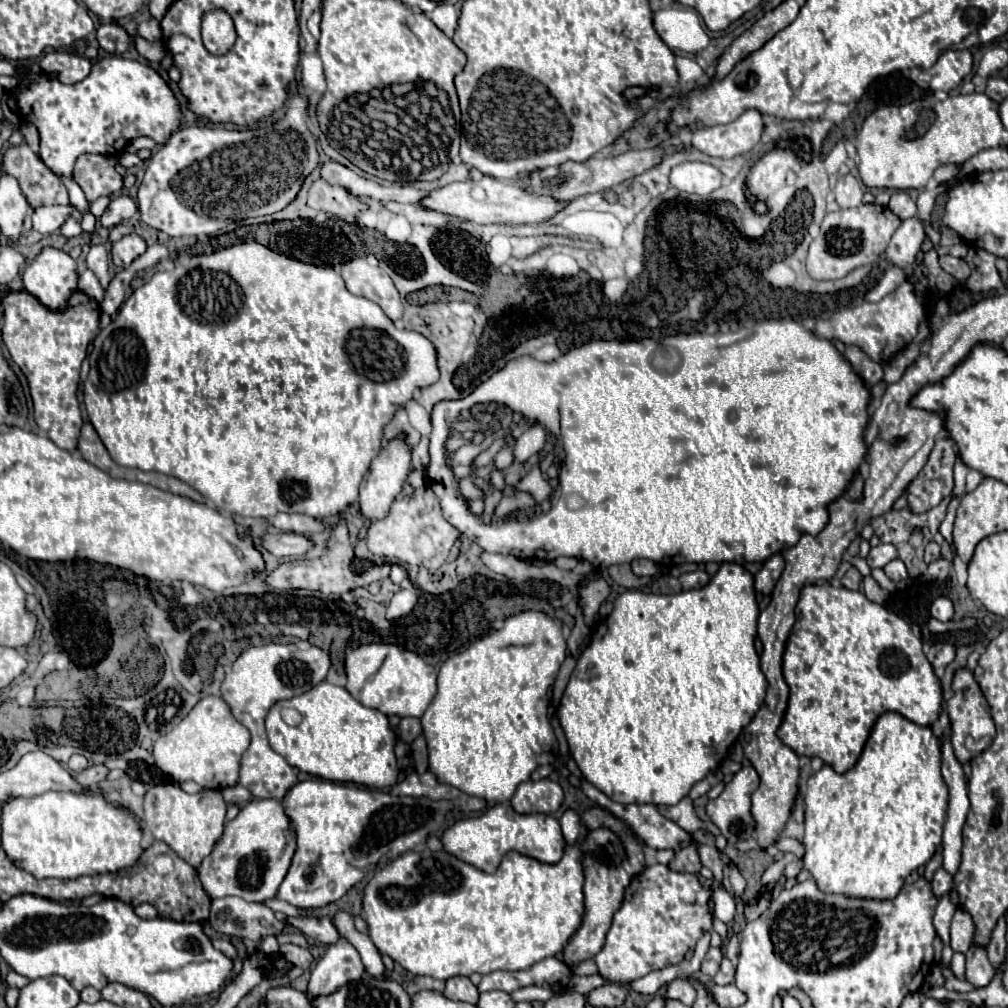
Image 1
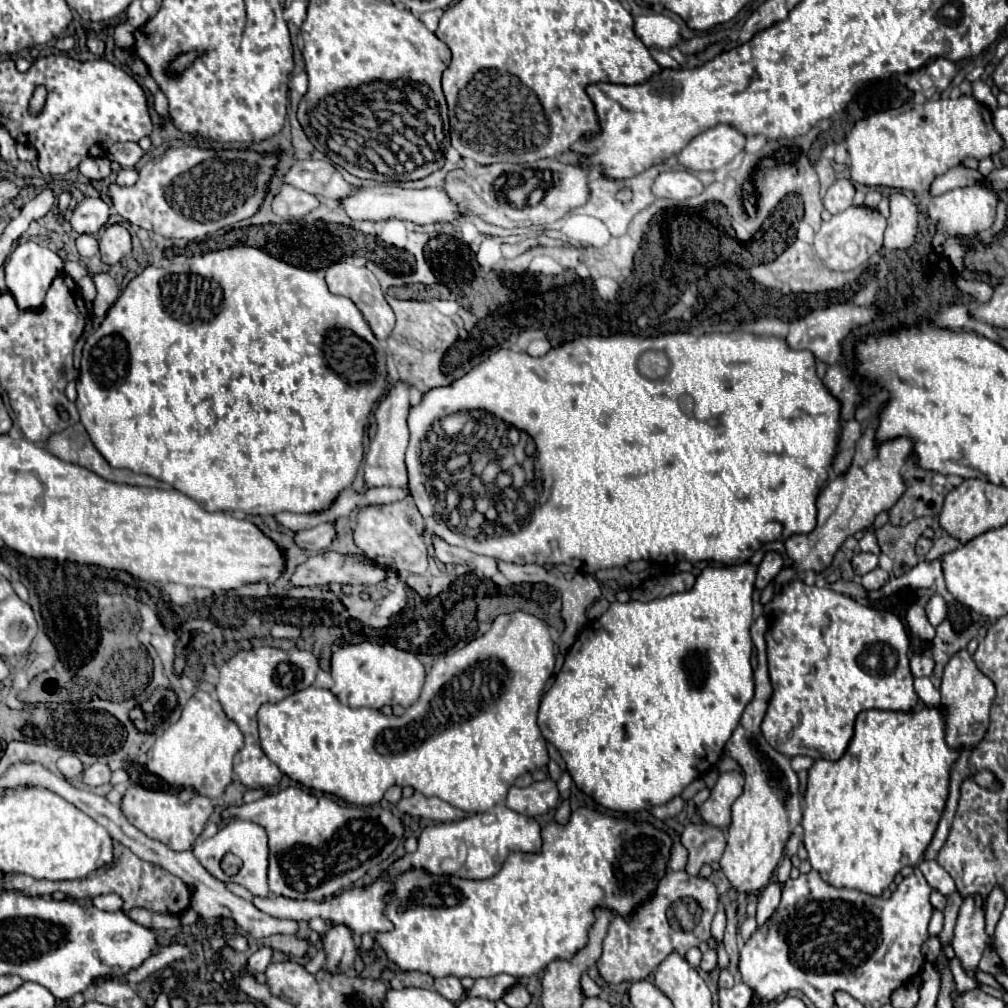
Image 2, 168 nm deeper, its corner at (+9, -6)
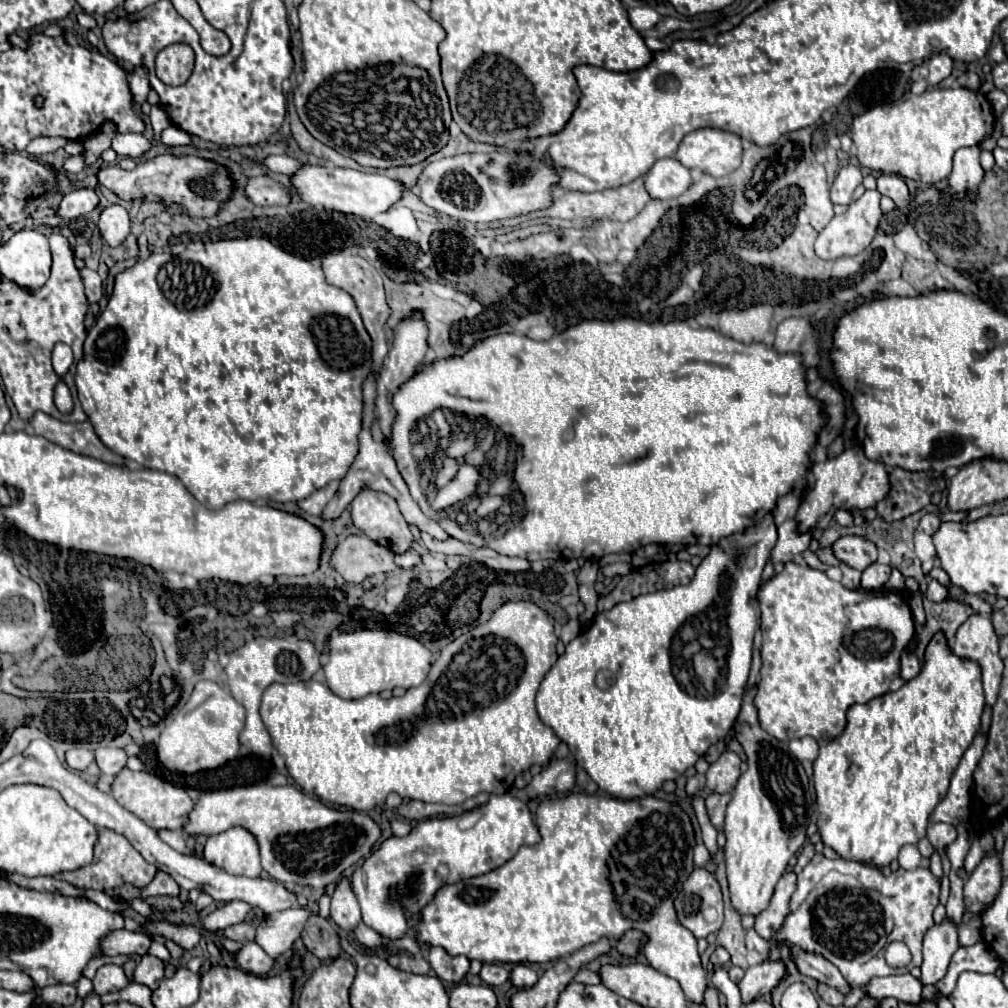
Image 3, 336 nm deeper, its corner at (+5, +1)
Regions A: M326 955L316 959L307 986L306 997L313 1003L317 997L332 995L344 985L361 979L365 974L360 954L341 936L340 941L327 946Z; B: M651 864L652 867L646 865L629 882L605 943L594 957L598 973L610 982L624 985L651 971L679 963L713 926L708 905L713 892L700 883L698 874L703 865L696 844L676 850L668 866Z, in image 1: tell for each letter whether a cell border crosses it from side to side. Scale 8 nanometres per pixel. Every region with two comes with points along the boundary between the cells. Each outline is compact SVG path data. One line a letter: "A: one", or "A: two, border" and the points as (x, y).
A: one
B: two, border (667, 866), (676, 872), (692, 872), (697, 875)

